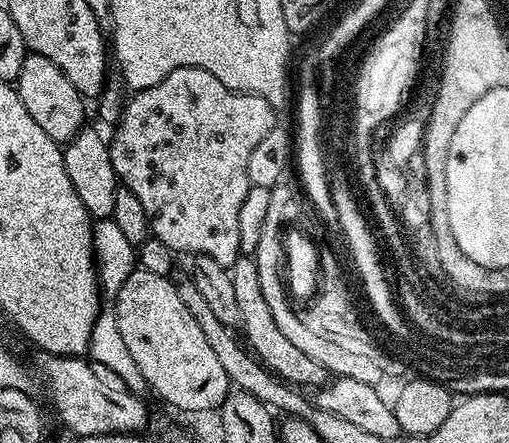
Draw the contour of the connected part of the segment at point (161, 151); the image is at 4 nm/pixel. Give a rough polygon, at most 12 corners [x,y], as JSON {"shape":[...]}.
{"shape":[[196,67],[134,92],[115,176],[173,253],[230,269],[276,108]]}

